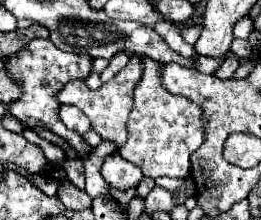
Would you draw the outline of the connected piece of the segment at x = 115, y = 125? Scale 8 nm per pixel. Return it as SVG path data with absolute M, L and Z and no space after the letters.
M131 56L129 64L107 84L103 84L99 90L89 90L87 84L83 80L73 80L69 82L57 96L59 104L73 104L79 110L83 110L89 118L91 118L91 126L97 134L101 134L103 140L111 140L117 146L121 146L127 140L127 116L131 112L133 106L133 90L137 86L137 82L143 76L143 58L141 56Z

